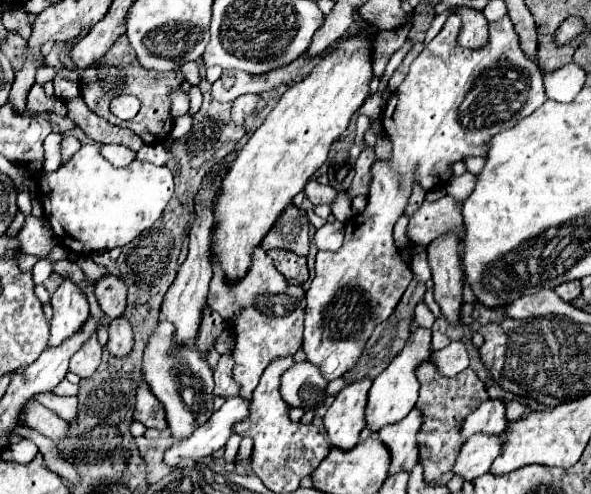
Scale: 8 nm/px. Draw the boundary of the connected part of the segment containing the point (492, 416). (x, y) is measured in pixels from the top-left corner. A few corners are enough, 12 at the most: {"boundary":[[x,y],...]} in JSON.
{"boundary":[[486,399],[462,425],[462,439],[504,431],[506,409],[500,399]]}

